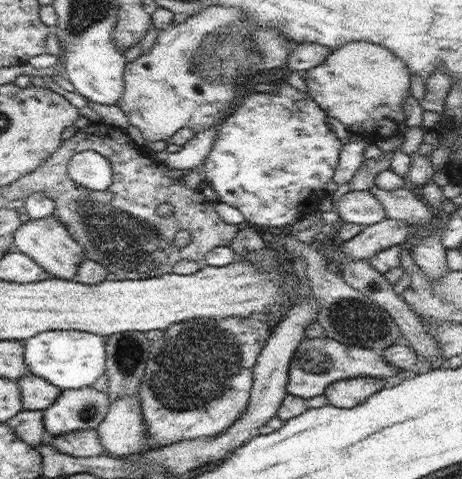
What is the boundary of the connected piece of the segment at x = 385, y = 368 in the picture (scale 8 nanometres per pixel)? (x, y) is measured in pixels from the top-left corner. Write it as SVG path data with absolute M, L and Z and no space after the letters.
M326 336L306 337L292 357L287 392L309 399L324 395L326 387L337 380L356 377L376 377L385 380L385 378L390 378L400 372L400 368L392 366L381 353L375 350L348 346Z

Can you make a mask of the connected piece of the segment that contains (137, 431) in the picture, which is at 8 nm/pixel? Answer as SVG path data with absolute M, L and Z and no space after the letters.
M124 395L110 403L106 417L97 427L105 453L126 457L151 445L139 395Z

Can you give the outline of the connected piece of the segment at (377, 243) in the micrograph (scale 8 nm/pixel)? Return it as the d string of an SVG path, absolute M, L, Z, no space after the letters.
M384 219L376 224L364 226L362 232L350 240L343 241L343 259L369 259L377 252L400 245L406 240L410 224L400 220Z

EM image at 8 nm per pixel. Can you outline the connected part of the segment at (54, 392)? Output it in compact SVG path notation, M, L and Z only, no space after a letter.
M29 373L17 381L21 405L26 410L45 411L60 396L61 388L50 384L46 379Z

